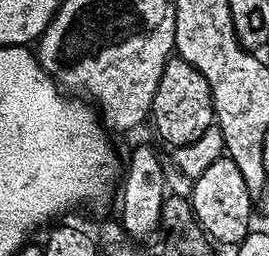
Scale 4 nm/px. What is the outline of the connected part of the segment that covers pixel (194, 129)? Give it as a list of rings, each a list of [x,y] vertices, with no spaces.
[[[179,55],[168,58],[162,71],[162,79],[158,79],[158,91],[154,91],[150,125],[169,147],[194,143],[206,131],[206,127],[214,124],[212,92],[210,83],[206,83],[206,75],[198,71],[198,67],[190,67],[186,59]]]

